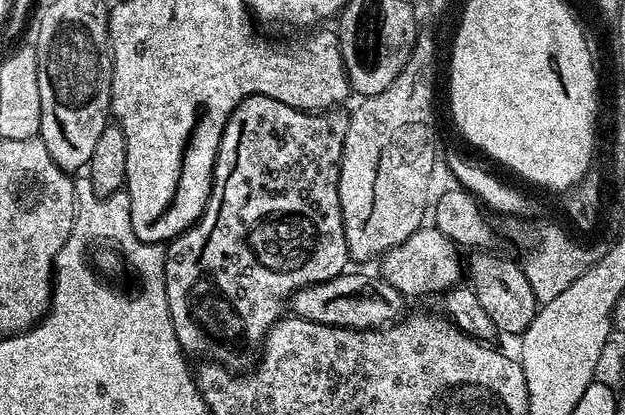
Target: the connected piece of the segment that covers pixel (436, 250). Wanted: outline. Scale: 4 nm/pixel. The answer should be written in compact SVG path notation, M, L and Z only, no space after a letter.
M435 227L417 229L404 243L392 247L382 254L380 276L396 291L400 291L403 298L422 297L425 293L445 294L447 289L454 288L464 277L464 257L461 257L459 246Z

